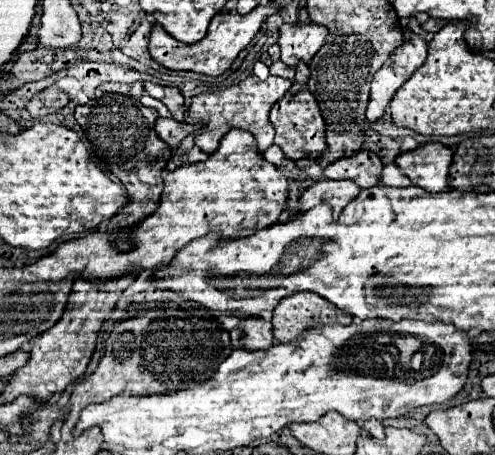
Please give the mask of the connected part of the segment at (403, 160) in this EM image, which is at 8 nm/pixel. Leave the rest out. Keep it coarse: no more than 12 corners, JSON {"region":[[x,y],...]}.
{"region":[[427,142],[399,154],[395,164],[413,186],[427,192],[445,186],[453,152]]}

